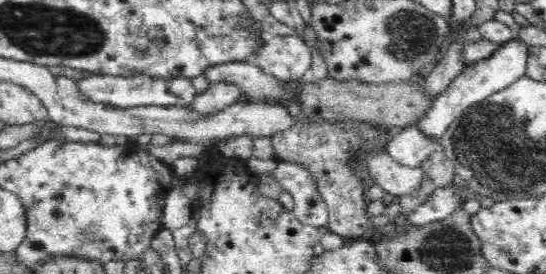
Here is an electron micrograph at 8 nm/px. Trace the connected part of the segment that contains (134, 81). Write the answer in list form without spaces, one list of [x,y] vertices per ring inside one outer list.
[[[87,74],[85,78],[77,82],[79,89],[95,101],[118,106],[118,107],[135,107],[135,106],[187,106],[193,102],[198,94],[193,86],[193,79],[189,77],[171,77],[161,78],[149,75],[135,76],[113,76],[113,75],[93,75]]]

